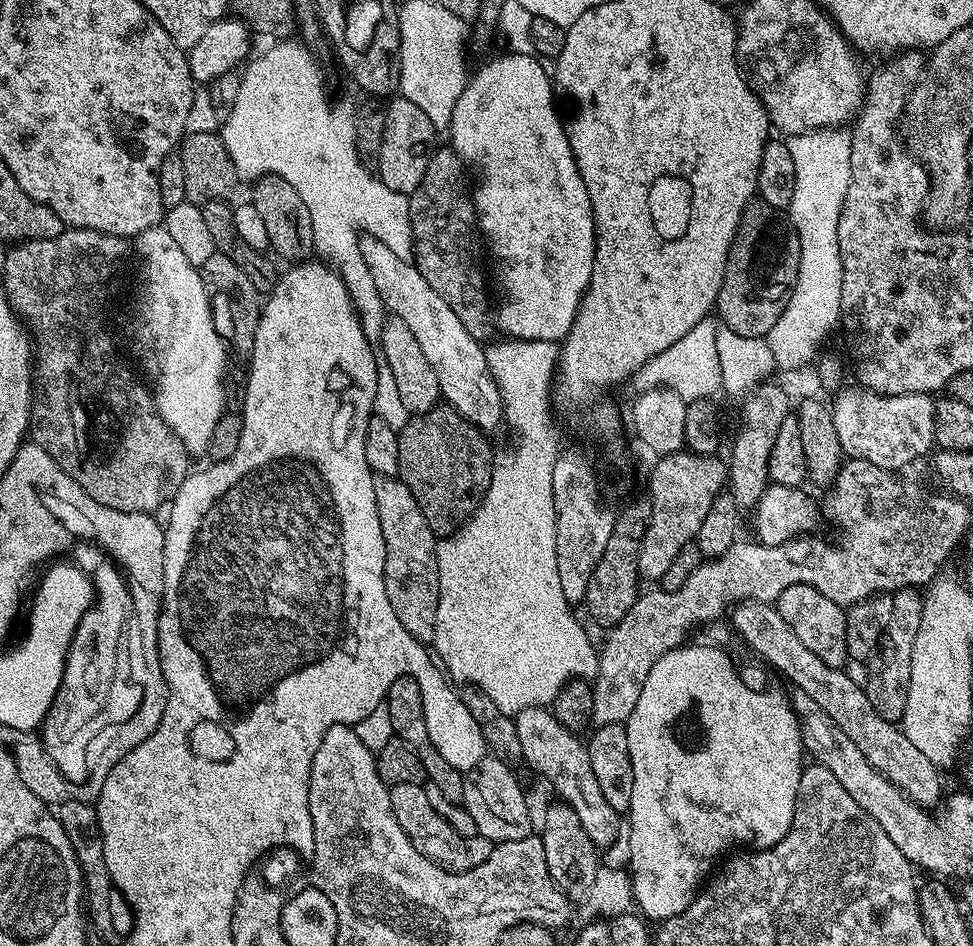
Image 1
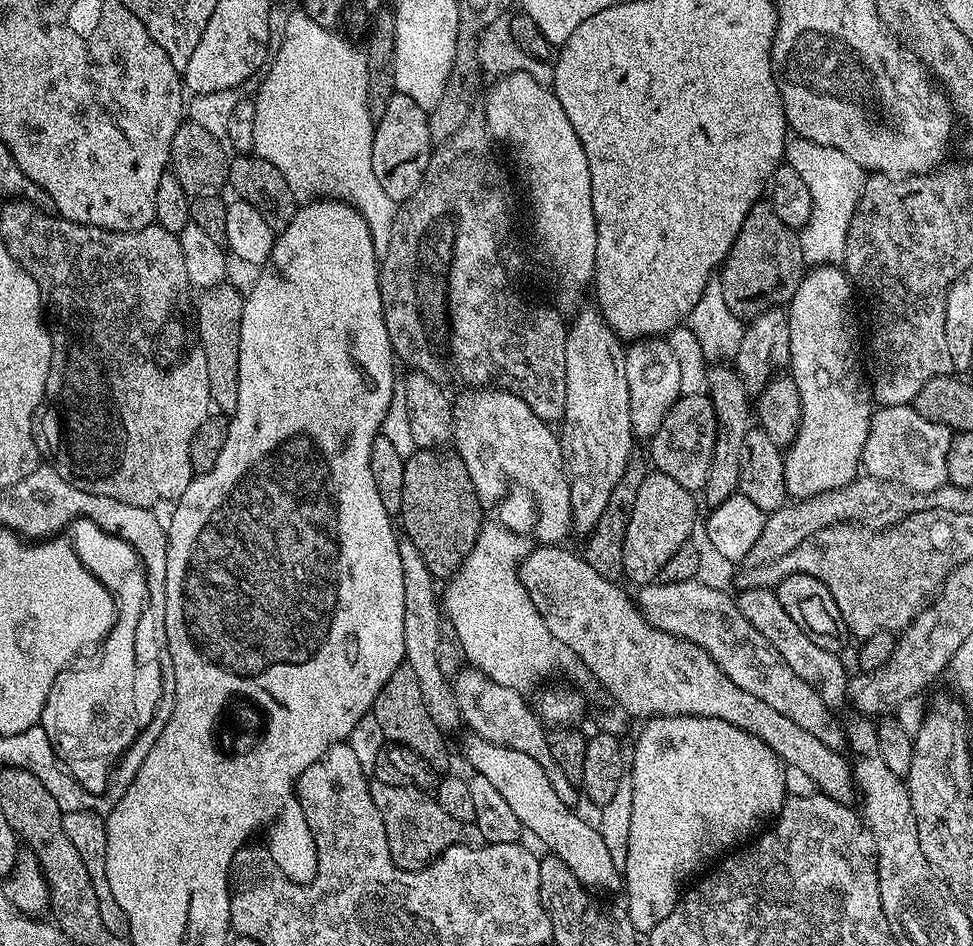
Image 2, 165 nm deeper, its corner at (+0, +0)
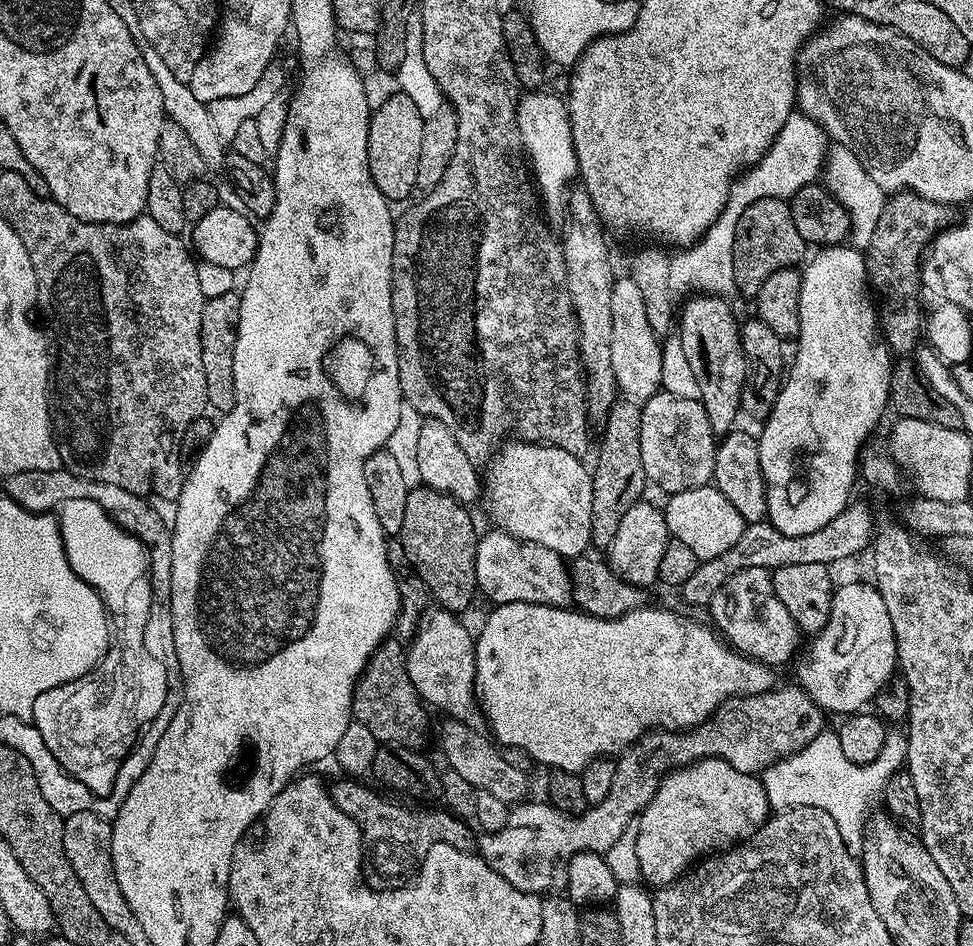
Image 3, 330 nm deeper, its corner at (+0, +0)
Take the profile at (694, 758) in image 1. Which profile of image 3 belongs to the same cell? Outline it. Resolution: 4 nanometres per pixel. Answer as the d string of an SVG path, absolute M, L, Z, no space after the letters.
M697 760L695 764L669 772L660 781L654 798L644 807L634 828L638 866L643 883L648 886L663 886L680 879L701 858L747 841L764 825L769 816L770 805L761 781L755 775L739 773L725 760Z

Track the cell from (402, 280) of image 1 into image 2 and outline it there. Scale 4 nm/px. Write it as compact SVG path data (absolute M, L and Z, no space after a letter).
M476 386L464 391L468 392L455 397L452 406L452 435L455 451L470 474L481 509L489 508L499 523L514 532L536 535L541 545L552 546L563 541L560 539L569 535L572 526L572 511L568 474L557 433L553 429L551 432L546 421L538 418L513 392L495 386Z

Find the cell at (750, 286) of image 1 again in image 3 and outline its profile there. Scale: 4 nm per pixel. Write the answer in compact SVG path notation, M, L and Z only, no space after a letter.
M762 198L746 206L742 214L736 217L736 241L732 247L736 292L755 298L762 282L766 282L770 274L774 274L779 268L799 265L799 260L805 259L804 251L806 245L802 234L798 234L798 226L794 226L792 206L787 199Z

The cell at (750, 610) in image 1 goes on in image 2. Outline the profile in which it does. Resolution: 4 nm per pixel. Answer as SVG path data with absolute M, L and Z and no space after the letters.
M699 579L686 582L662 584L653 582L639 589L638 607L640 615L658 630L669 632L678 640L688 640L710 654L710 658L742 690L770 702L774 710L786 714L798 726L810 730L829 746L839 745L842 732L832 721L829 705L821 698L813 685L798 678L788 663L772 649L772 643L740 612L739 603L732 600L720 588L700 584Z

